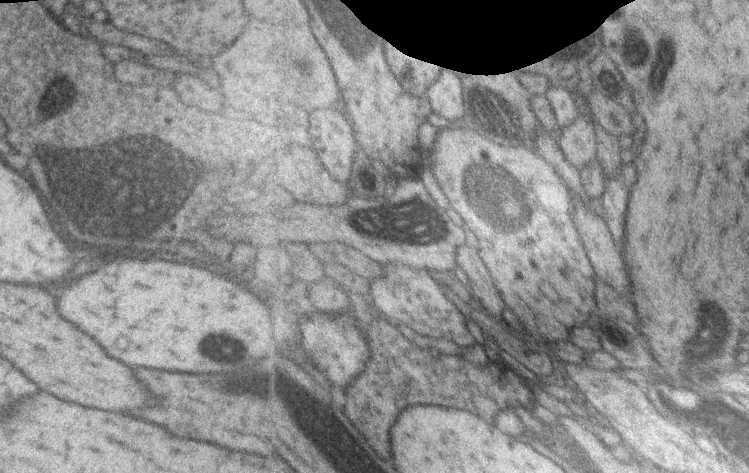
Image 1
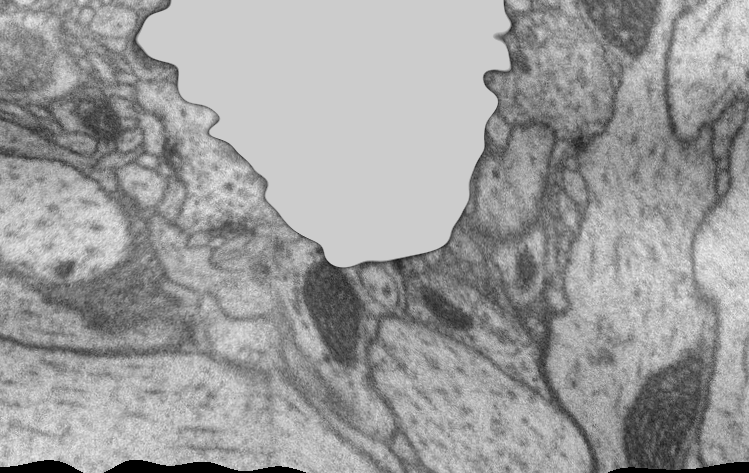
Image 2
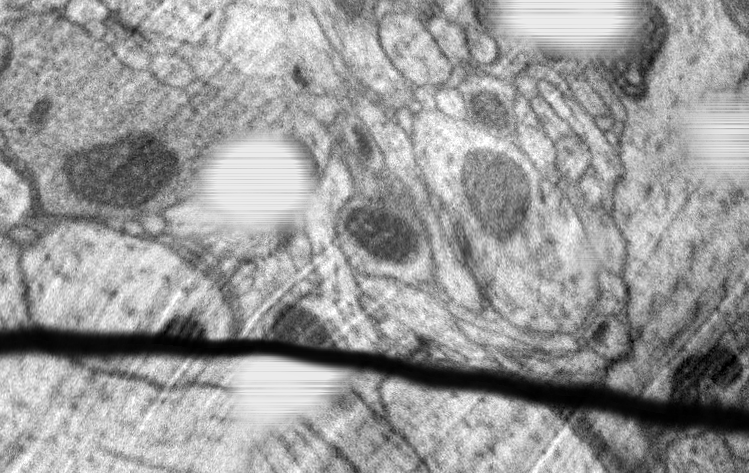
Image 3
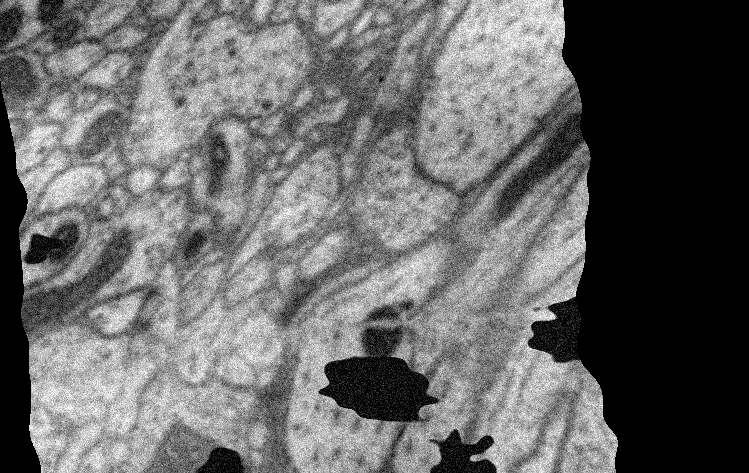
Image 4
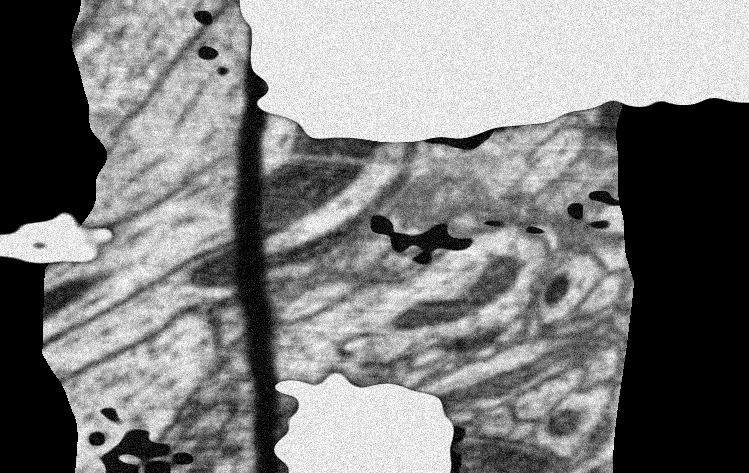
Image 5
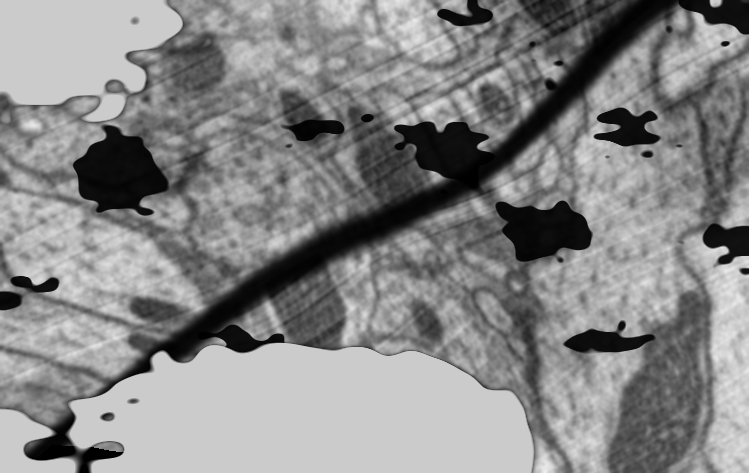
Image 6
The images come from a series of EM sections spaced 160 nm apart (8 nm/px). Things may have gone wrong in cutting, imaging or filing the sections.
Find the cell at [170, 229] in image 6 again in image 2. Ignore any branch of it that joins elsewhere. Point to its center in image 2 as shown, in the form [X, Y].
[145, 188]

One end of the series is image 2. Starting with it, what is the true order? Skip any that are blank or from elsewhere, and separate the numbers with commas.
2, 6, 3, 1, 4, 5

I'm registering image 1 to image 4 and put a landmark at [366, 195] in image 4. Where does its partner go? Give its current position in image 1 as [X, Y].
[404, 353]

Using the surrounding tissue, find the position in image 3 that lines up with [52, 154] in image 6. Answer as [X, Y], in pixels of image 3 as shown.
[66, 164]

